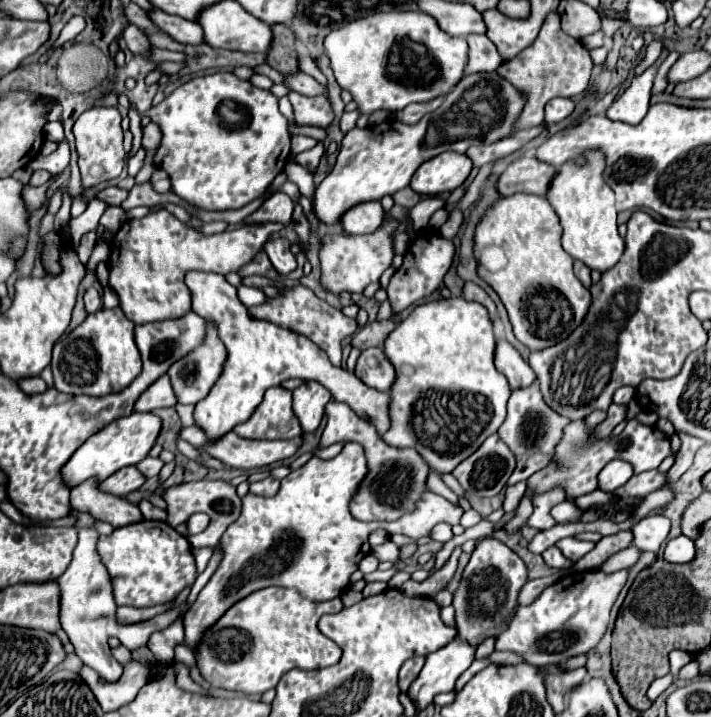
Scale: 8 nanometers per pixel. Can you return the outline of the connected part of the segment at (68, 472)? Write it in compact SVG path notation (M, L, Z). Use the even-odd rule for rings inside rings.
M132 413L128 417L120 417L120 419L112 421L110 425L106 425L104 429L94 433L94 437L90 437L82 447L76 449L76 453L70 457L70 461L62 467L62 481L70 489L74 489L82 481L88 481L94 477L98 481L104 481L118 469L136 465L152 449L156 437L160 433L160 427L162 427L162 423L154 413Z

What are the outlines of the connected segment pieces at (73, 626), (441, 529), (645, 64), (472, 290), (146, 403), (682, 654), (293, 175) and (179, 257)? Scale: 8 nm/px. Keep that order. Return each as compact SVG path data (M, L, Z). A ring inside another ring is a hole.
M78 527L78 545L74 549L74 557L72 557L68 569L58 579L60 589L62 589L60 621L62 621L62 629L68 633L70 641L76 649L76 655L84 661L84 665L94 669L104 681L114 683L122 675L122 665L116 659L112 659L112 651L108 647L108 637L118 637L120 643L124 647L128 647L130 651L144 647L148 643L148 637L154 631L168 627L186 609L186 603L182 603L174 611L166 611L164 615L148 619L146 627L122 627L116 621L116 603L112 599L112 585L110 585L110 579L106 577L104 565L100 563L100 557L96 551L96 539L98 539L98 533L94 529Z
M438 523L434 529L432 529L432 535L430 535L432 539L436 539L436 541L442 541L442 543L446 543L446 541L450 541L454 535L452 535L452 531L450 531L450 525L448 523Z
M656 39L656 41L652 41L648 47L646 47L646 57L644 57L644 61L634 69L634 75L640 75L640 73L644 73L644 71L650 67L660 56L663 49L663 42L660 39Z
M466 283L466 285L464 285L464 295L462 295L462 297L468 299L468 301L476 301L476 303L484 305L484 307L488 309L490 321L496 321L496 317L498 317L496 305L494 305L494 301L488 297L488 293L486 293L484 289L480 289L480 287L474 285L474 283Z
M164 373L158 381L154 381L142 395L140 399L136 401L134 405L134 411L136 412L152 412L160 407L174 407L178 401L176 401L176 395L174 395L174 389L170 385L170 377L168 373Z
M672 651L670 653L670 671L680 671L690 659L692 659L692 655L686 651Z
M288 163L284 171L286 171L288 179L298 185L302 195L306 195L306 197L314 195L314 181L312 181L312 173L308 169L300 167L298 163Z
M168 211L150 213L122 225L110 243L110 287L120 297L120 307L130 321L142 325L152 321L176 319L190 311L192 297L186 289L184 275L192 269L230 273L248 263L276 231L286 225L240 225L218 235L202 235L194 227L178 221Z

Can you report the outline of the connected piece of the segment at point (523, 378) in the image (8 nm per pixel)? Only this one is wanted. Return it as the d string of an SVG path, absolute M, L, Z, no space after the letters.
M496 339L494 365L502 375L506 375L510 389L530 385L530 381L534 381L536 377L530 365L520 357L520 353L506 339Z

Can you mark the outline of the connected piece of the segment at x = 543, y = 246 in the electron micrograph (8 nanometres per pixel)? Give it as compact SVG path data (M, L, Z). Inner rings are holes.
M516 193L510 197L500 197L486 209L482 219L476 225L474 233L474 257L478 261L478 277L482 277L502 299L510 323L514 327L514 335L520 343L524 343L528 349L546 349L552 341L540 341L538 333L532 333L530 321L526 315L526 307L522 303L526 301L526 295L530 293L530 287L544 287L544 289L556 289L562 293L572 309L572 319L562 321L548 321L550 331L554 331L558 337L566 337L576 325L580 325L582 317L586 315L586 309L590 307L590 291L578 281L578 277L572 271L574 259L562 249L560 245L562 237L562 225L548 203L546 197L532 195L532 193Z

